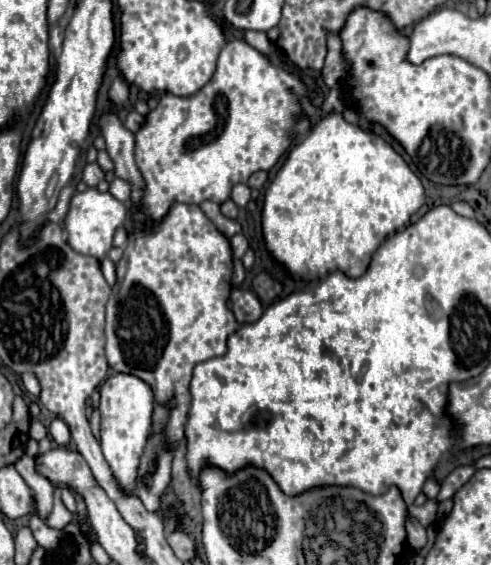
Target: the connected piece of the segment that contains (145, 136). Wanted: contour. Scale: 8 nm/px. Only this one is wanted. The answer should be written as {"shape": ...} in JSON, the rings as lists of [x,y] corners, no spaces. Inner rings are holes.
{"shape":[[[230,40],[224,44],[220,56],[218,56],[218,62],[216,62],[216,72],[212,76],[212,80],[202,88],[198,90],[196,94],[192,96],[174,96],[174,94],[166,94],[162,96],[160,104],[150,110],[150,114],[146,116],[146,122],[144,126],[136,132],[136,166],[144,178],[144,188],[142,188],[142,198],[140,198],[140,204],[138,206],[132,206],[130,212],[138,212],[144,216],[144,222],[146,226],[158,226],[164,218],[166,218],[166,212],[170,212],[170,208],[174,204],[202,204],[204,200],[212,200],[216,204],[224,204],[226,200],[230,200],[230,192],[236,184],[246,184],[248,178],[258,172],[258,170],[264,170],[268,172],[270,168],[276,166],[276,162],[280,160],[280,156],[286,154],[286,150],[294,144],[296,138],[300,136],[306,136],[308,130],[310,130],[310,118],[302,112],[302,98],[314,98],[314,92],[304,84],[304,80],[280,66],[274,66],[264,54],[260,54],[256,48],[252,48],[250,44],[246,44],[244,40]]]}

